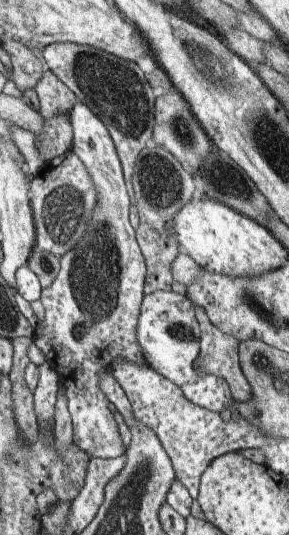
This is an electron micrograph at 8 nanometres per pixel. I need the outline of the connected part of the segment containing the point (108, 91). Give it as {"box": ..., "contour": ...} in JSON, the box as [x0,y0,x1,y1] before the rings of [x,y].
{"box":[42,42,155,182],"contour":[[[51,42],[42,49],[47,67],[75,96],[78,102],[99,116],[99,120],[107,126],[109,136],[113,138],[119,160],[122,164],[125,182],[133,180],[133,170],[139,152],[151,144],[155,126],[153,88],[146,80],[138,63],[117,58],[104,50],[67,42]]]}

